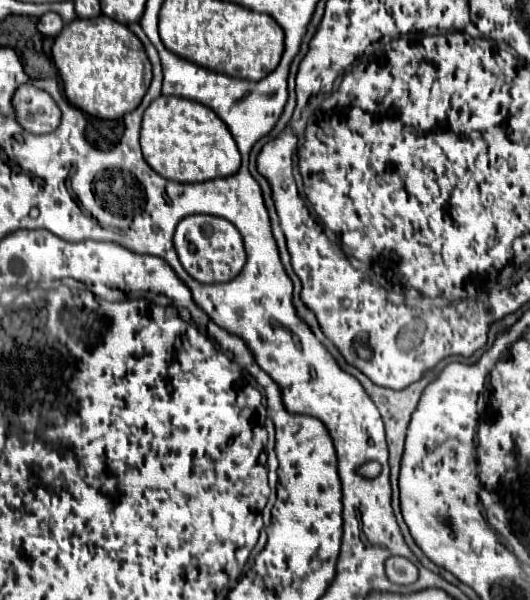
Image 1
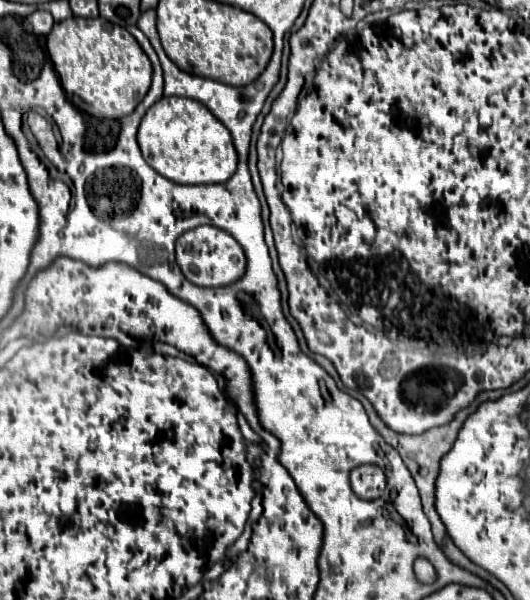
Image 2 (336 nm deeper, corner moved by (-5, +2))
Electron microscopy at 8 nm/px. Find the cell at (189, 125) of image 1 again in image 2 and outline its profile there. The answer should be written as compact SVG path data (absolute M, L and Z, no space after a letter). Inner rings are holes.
M163 97L143 117L137 141L143 159L163 177L175 183L201 185L225 183L237 169L237 151L229 129L195 99Z

